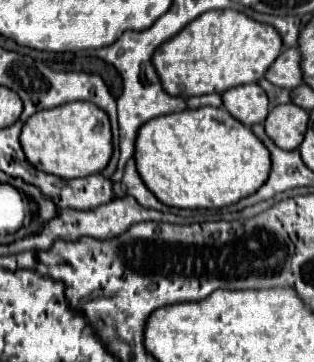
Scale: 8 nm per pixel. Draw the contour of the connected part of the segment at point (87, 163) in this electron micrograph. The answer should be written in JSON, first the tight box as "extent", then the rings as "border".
{"extent":[20,101,114,179],"border":[[[72,101],[68,105],[32,115],[22,127],[20,143],[28,161],[36,169],[64,179],[100,173],[108,165],[114,151],[108,115],[88,101]]]}

